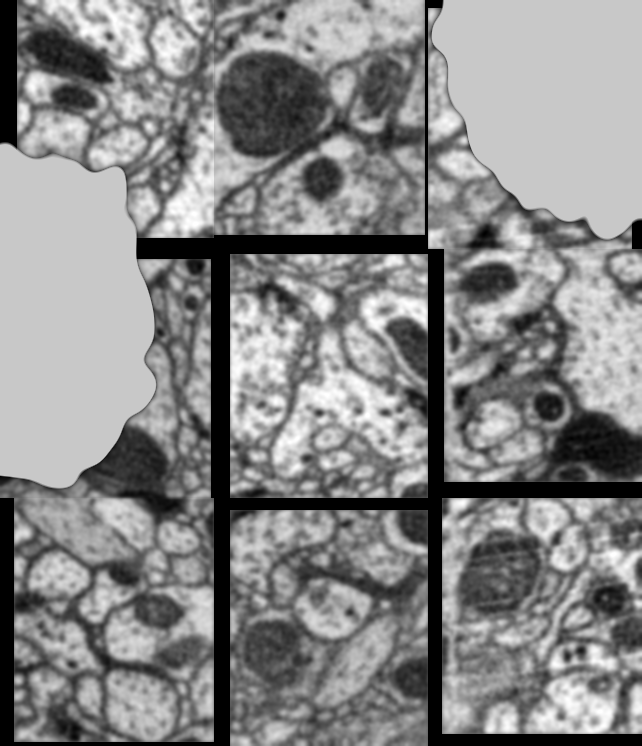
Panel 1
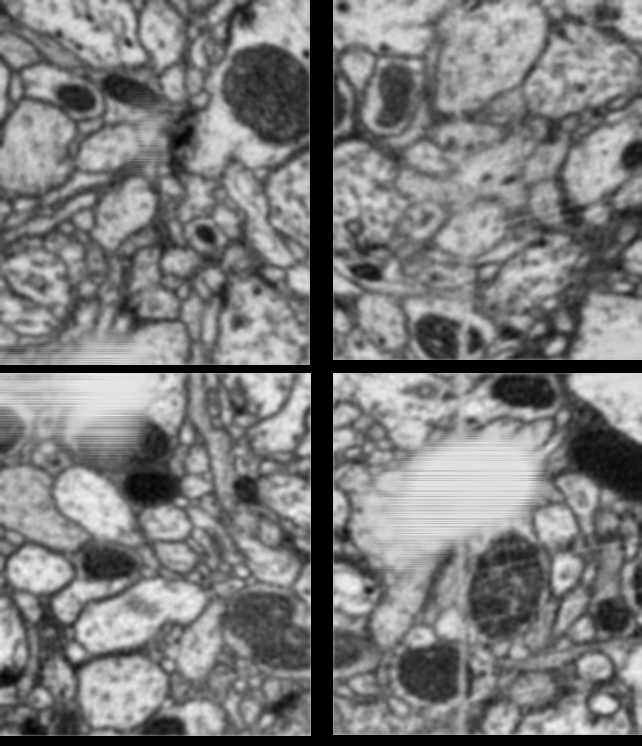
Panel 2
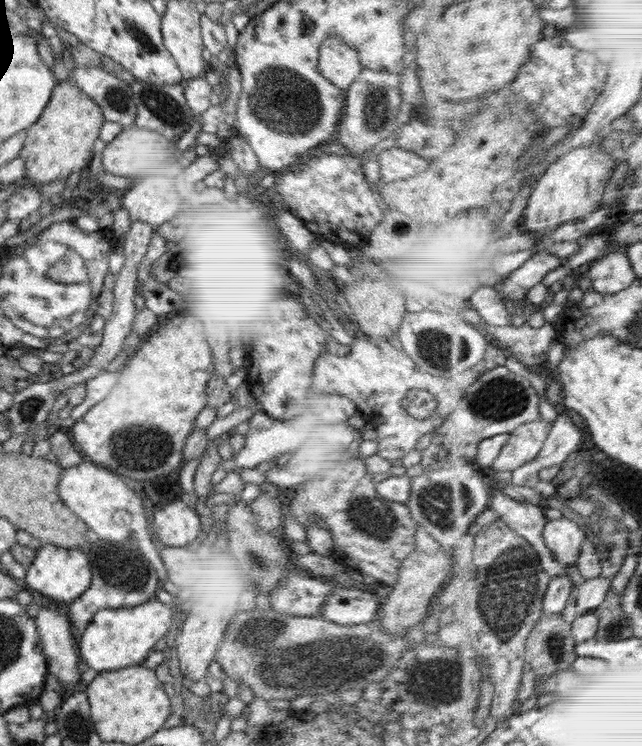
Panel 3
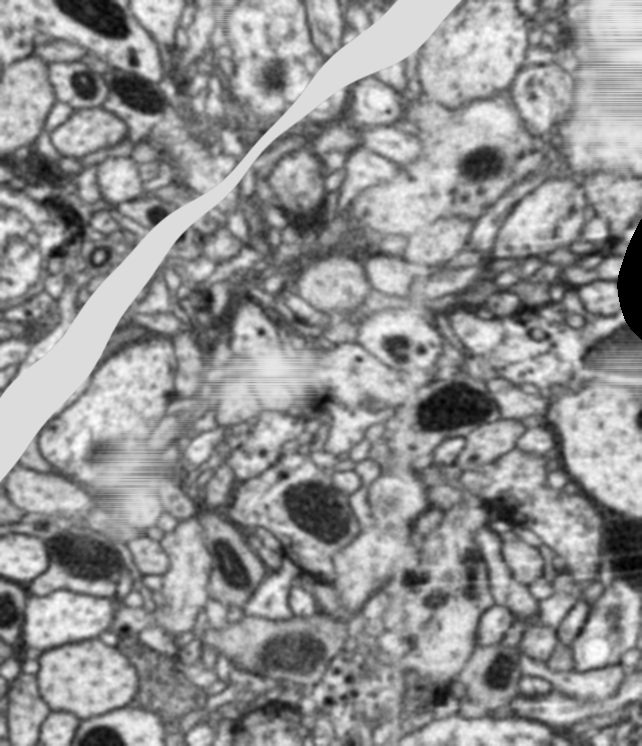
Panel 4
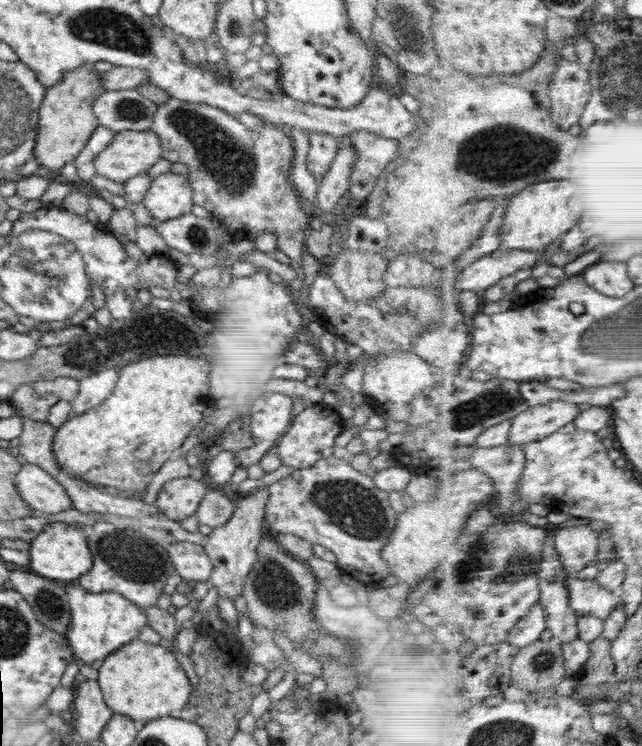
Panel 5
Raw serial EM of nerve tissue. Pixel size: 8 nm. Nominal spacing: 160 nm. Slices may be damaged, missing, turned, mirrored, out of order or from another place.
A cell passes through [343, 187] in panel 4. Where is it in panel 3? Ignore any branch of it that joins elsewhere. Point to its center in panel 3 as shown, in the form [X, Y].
[396, 164]

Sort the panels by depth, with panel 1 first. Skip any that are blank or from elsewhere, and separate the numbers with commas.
1, 2, 3, 4, 5

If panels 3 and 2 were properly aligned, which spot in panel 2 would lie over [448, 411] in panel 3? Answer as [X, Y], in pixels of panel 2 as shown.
[453, 400]

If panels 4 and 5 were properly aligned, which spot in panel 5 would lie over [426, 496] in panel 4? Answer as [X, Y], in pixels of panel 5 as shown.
[471, 489]

